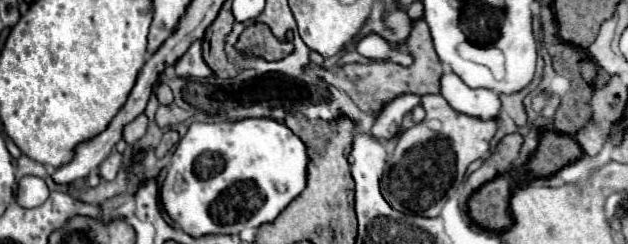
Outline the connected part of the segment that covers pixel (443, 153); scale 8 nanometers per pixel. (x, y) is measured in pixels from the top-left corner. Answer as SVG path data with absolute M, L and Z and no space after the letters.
M440 94L422 96L422 106L426 110L426 120L440 120L442 132L434 134L426 128L424 122L414 124L404 130L398 138L398 146L394 154L386 162L386 172L380 182L382 196L386 202L404 214L416 214L424 218L436 218L446 204L446 200L454 194L454 190L462 184L466 168L486 156L490 152L490 140L496 132L498 122L480 120L452 110L452 106Z

